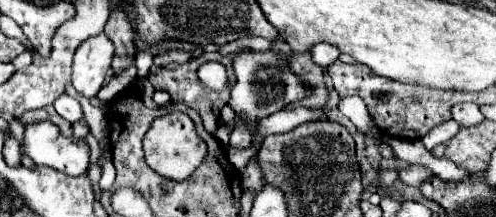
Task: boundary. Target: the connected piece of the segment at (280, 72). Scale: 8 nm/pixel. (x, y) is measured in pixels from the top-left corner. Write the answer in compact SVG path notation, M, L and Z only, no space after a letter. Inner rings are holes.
M267 48L265 52L259 50L241 50L235 54L233 58L233 70L235 70L235 86L231 90L231 98L229 98L229 106L235 110L235 118L227 124L229 130L237 128L239 124L247 122L253 124L255 128L251 130L251 134L257 132L259 122L267 116L271 116L273 112L283 110L285 106L299 102L303 98L307 98L311 94L311 84L305 82L301 76L293 74L289 68L289 56L275 52L271 48Z

